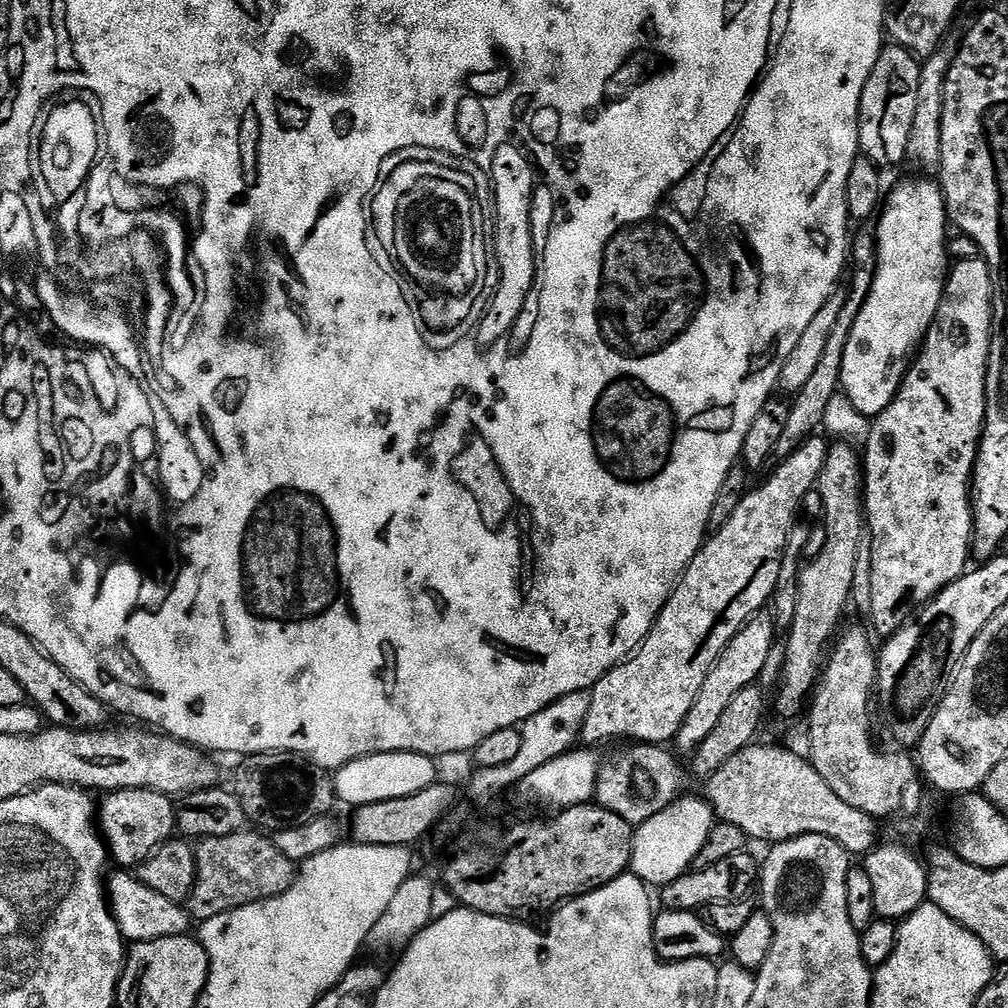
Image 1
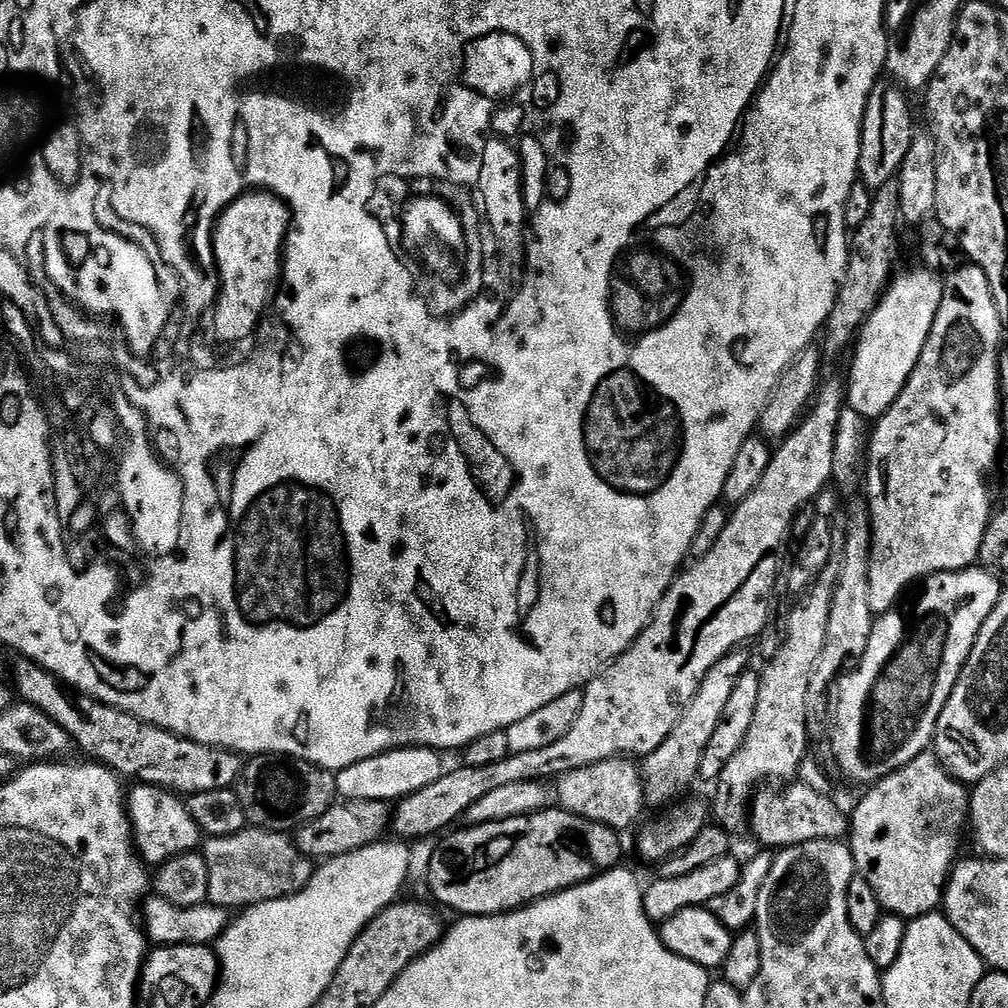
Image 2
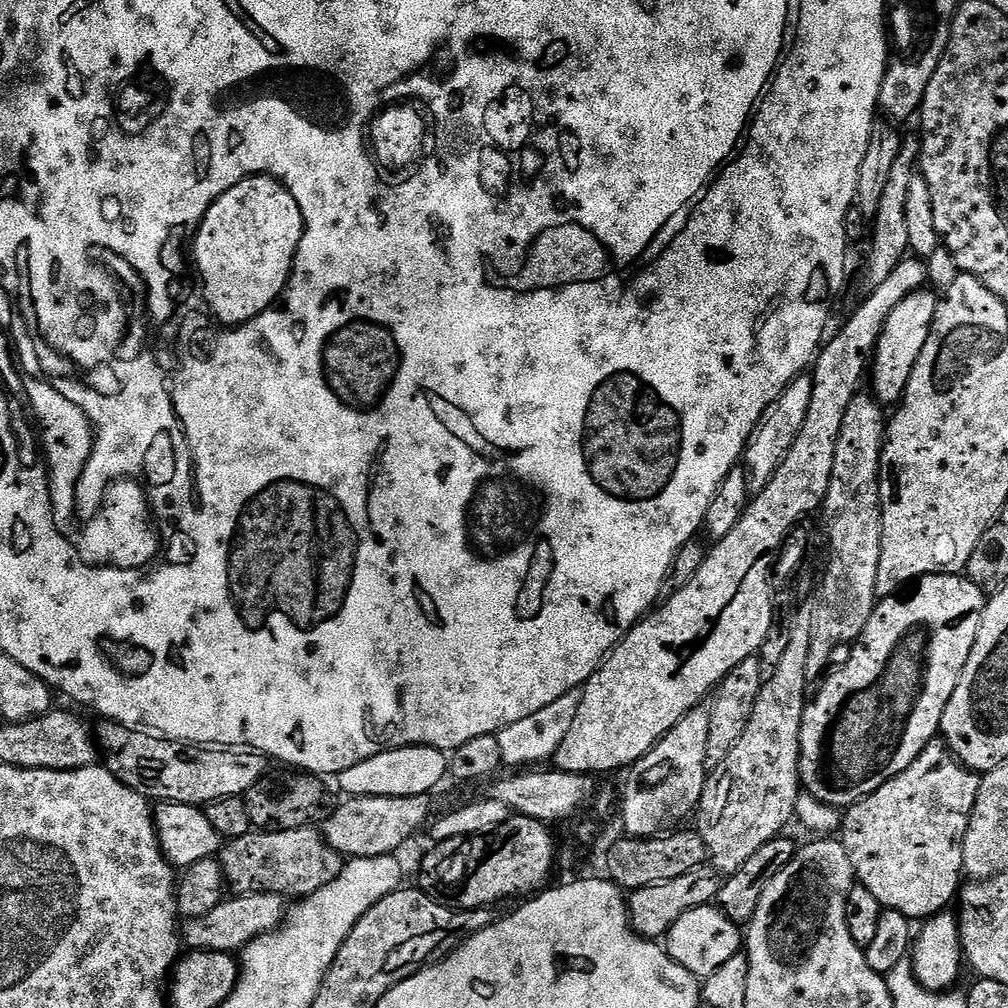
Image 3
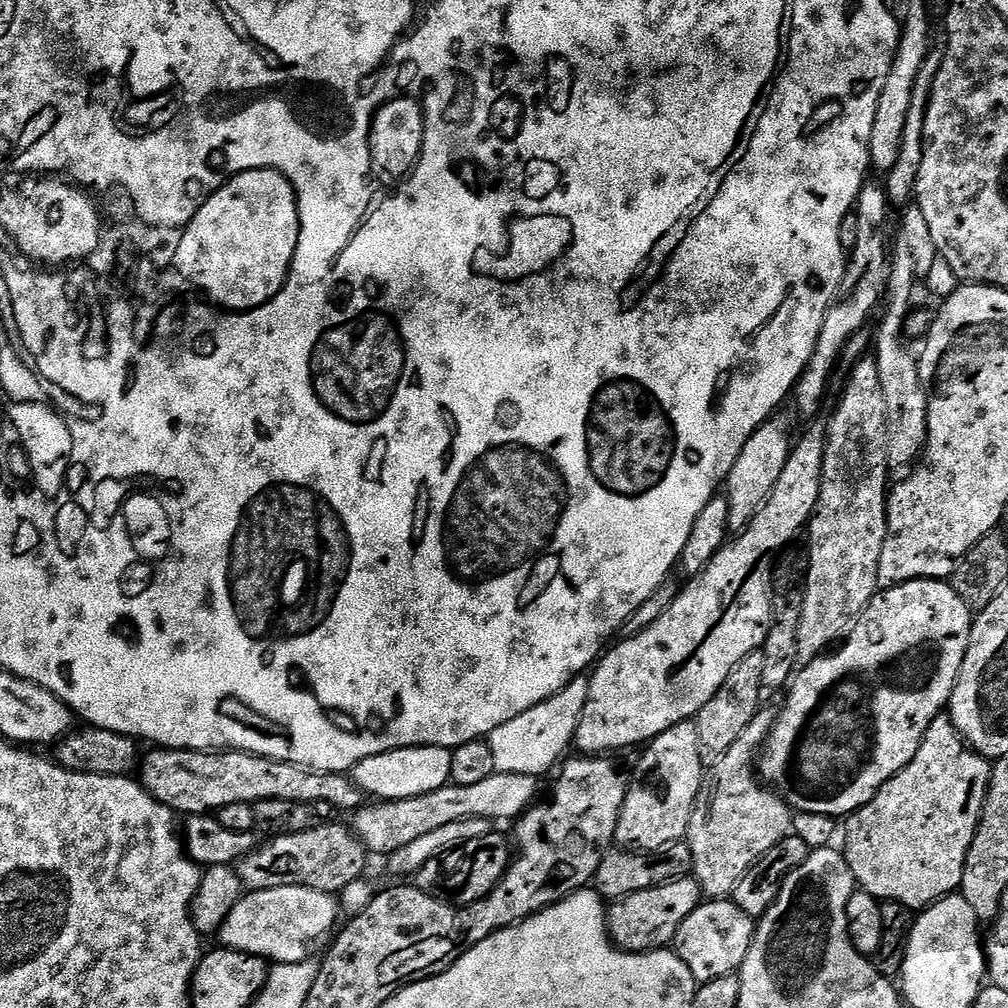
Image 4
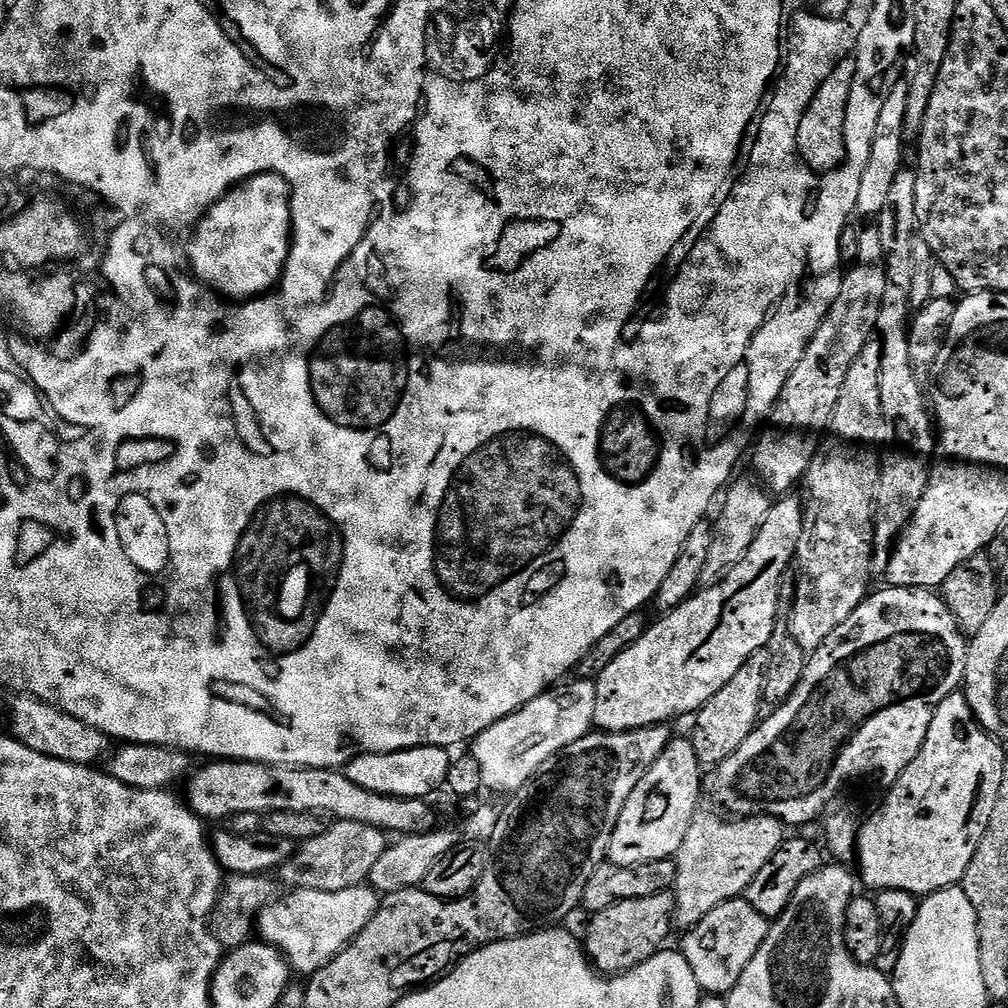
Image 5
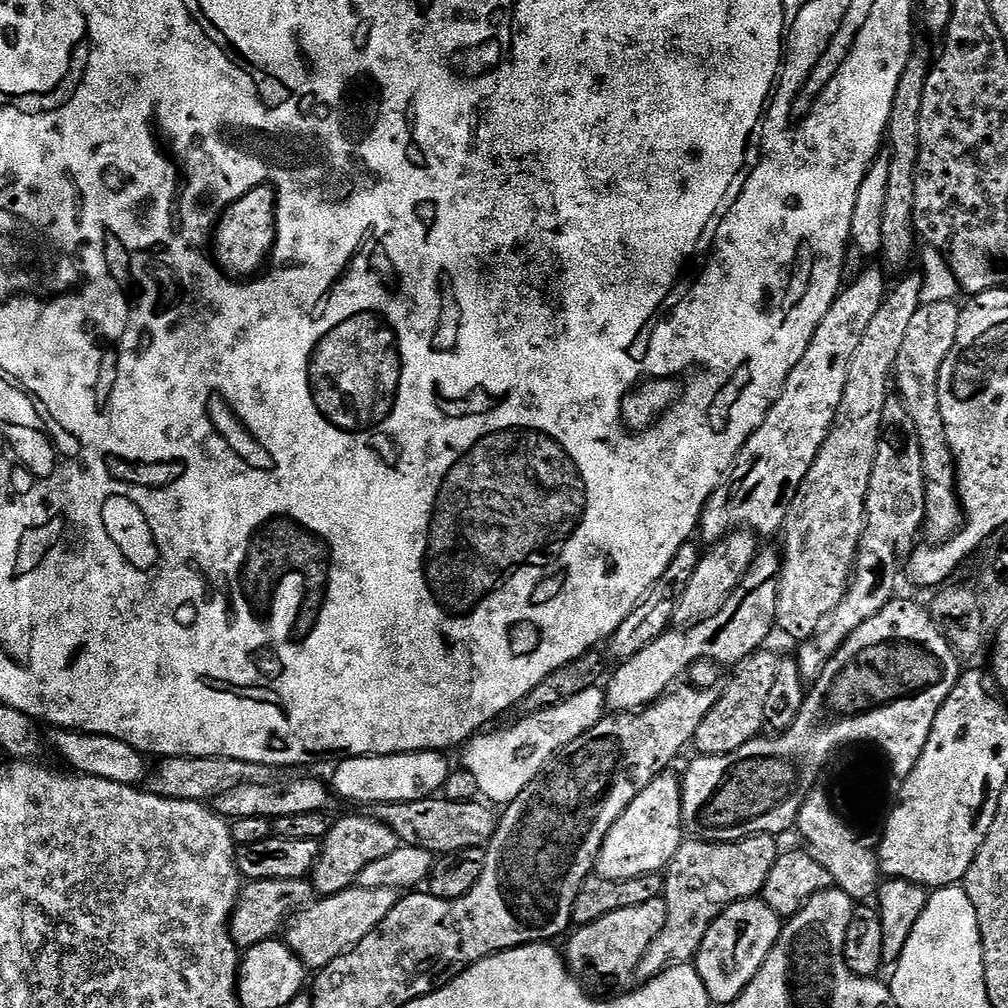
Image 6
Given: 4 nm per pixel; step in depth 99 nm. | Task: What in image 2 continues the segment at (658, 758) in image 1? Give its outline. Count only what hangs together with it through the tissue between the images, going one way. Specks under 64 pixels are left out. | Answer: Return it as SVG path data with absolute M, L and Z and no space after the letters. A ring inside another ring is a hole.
M617 758L606 762L594 762L594 766L579 768L559 777L559 807L565 812L586 818L590 822L605 824L608 828L625 830L646 809L644 778L637 761L632 758Z

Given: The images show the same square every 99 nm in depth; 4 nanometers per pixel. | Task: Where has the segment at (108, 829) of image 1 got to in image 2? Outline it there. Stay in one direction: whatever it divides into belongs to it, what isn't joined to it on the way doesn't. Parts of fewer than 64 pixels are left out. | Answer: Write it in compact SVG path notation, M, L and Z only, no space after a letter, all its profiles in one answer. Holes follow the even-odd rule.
M137 783L133 788L136 789L133 792L129 791L126 796L128 818L132 822L134 843L145 865L159 866L170 858L197 851L201 847L202 833L198 822L194 822L187 803L177 793L169 792L166 788L156 788L153 784Z

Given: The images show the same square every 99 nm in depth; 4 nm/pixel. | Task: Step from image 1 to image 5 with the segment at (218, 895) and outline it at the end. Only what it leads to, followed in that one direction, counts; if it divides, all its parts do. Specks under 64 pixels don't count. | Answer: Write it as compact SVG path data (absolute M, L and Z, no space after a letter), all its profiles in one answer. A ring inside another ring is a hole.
M337 820L329 823L318 838L303 841L293 851L291 858L278 870L278 880L285 889L295 890L350 890L367 881L370 870L387 850L389 837L374 826L362 826L362 822Z

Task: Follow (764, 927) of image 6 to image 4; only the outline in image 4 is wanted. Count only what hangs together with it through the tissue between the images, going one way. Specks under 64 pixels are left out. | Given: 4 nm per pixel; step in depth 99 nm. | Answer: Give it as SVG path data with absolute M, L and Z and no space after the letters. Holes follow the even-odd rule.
M709 899L701 902L694 914L690 914L686 922L682 922L674 941L674 951L693 978L700 984L705 984L714 978L739 973L755 933L753 917L747 916L731 899Z

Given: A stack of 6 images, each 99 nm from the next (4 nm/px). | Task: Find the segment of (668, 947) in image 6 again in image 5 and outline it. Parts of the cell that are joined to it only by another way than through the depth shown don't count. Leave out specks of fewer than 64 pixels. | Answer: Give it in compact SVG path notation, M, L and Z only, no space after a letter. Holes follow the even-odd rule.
M697 811L696 816L690 822L690 830L686 830L686 838L682 838L682 846L676 851L676 882L674 895L676 898L676 914L674 917L681 929L693 928L710 910L722 906L731 900L739 900L744 891L754 882L758 870L778 854L778 850L784 845L786 839L786 826L780 820L772 816L745 816L743 818L728 818L717 814L715 811Z

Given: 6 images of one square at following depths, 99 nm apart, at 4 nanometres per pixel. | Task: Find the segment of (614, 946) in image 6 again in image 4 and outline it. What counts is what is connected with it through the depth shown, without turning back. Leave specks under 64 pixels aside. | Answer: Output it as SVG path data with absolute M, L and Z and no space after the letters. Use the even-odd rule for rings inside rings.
M691 875L681 880L666 882L638 894L623 896L608 908L608 935L613 944L623 952L658 952L673 943L686 918L702 902L700 884Z

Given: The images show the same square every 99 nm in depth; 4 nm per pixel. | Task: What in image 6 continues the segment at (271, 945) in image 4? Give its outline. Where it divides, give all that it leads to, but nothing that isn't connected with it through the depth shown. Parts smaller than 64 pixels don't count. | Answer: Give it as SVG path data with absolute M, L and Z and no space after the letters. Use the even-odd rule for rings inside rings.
M359 886L347 888L344 892L317 899L307 908L301 908L289 919L283 929L282 939L288 945L288 949L304 963L305 969L325 968L330 966L330 962L334 962L334 958L338 958L354 946L358 946L362 942L362 938L366 938L366 934L370 934L370 930L374 930L378 926L378 922L382 922L382 918L386 918L386 914L390 914L390 910L394 910L397 899L398 892L394 888L361 888Z

